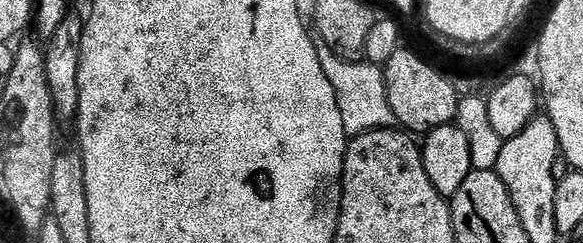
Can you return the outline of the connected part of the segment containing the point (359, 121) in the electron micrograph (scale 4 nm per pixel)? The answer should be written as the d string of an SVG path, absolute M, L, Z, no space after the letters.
M319 37L314 38L313 44L319 53L319 65L323 65L323 73L327 73L327 81L331 81L331 89L335 89L346 136L356 137L366 135L369 131L384 131L392 128L395 120L385 88L384 70L368 61L339 58L331 49L331 45L327 45L327 41Z

